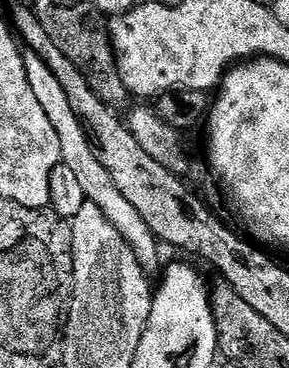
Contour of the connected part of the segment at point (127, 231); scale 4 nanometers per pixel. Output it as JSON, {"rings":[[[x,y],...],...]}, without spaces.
{"rings":[[[27,51],[23,54],[25,71],[29,75],[29,87],[33,87],[33,95],[37,95],[37,103],[45,107],[45,115],[49,115],[49,123],[53,123],[53,131],[57,131],[57,139],[61,139],[60,162],[65,167],[69,167],[77,174],[77,179],[81,186],[81,191],[85,191],[88,201],[97,203],[101,211],[105,211],[105,219],[121,231],[121,235],[129,243],[133,255],[137,255],[137,263],[148,271],[154,271],[159,265],[160,242],[155,240],[153,231],[149,231],[145,219],[141,219],[141,214],[117,191],[117,186],[113,183],[113,178],[109,176],[109,171],[101,167],[101,162],[97,160],[97,155],[93,155],[93,147],[89,147],[89,137],[83,129],[83,124],[73,115],[73,107],[69,107],[69,99],[65,96],[65,90],[61,83],[57,83],[57,75],[41,63],[41,59],[36,53]]]}

